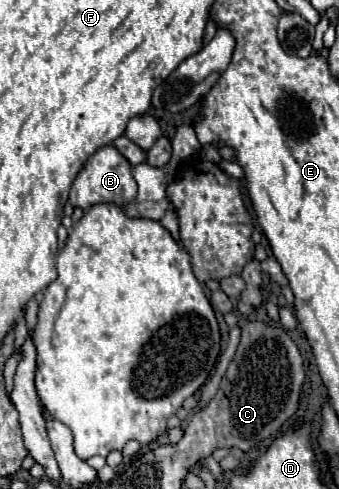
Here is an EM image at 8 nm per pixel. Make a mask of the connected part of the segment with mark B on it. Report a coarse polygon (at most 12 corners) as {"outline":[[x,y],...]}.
{"outline":[[97,149],[71,185],[69,203],[123,207],[137,195],[129,161]]}

